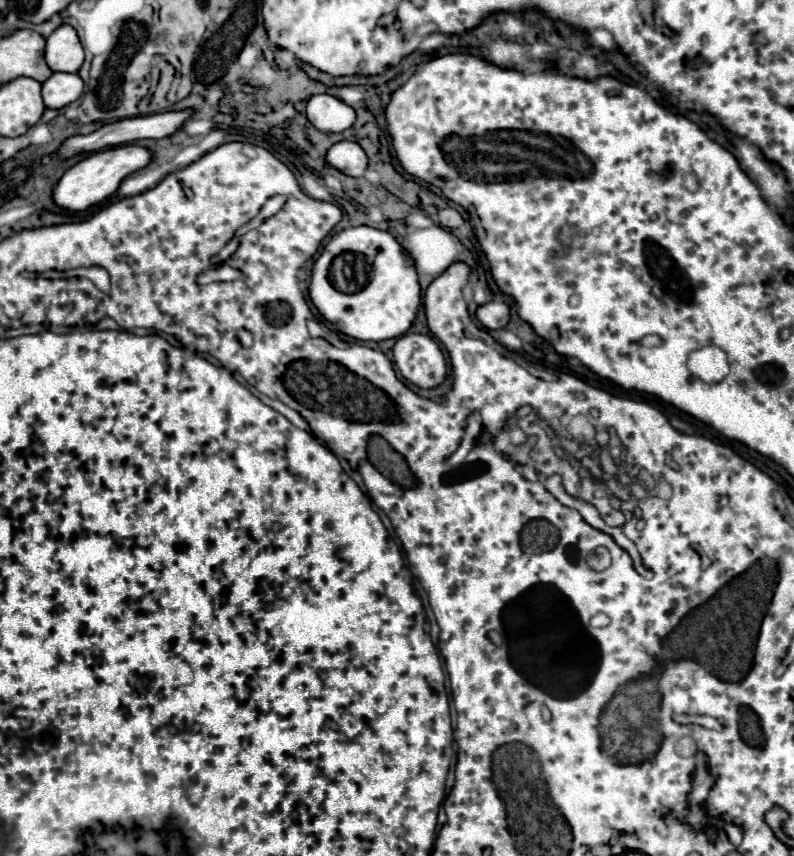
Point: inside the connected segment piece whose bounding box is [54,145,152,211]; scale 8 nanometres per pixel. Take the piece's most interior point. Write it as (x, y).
(97, 176)

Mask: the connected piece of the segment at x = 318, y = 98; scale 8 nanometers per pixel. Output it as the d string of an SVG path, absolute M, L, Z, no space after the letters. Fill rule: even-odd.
M314 95L306 105L308 121L324 133L342 133L354 125L356 113L332 95Z

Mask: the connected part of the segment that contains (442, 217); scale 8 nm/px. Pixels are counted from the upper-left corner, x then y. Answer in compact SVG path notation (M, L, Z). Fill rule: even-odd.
M446 207L446 209L442 209L440 213L438 213L438 223L442 225L442 227L446 227L446 229L456 229L456 227L460 227L460 225L464 225L464 219L462 219L462 215L456 211L456 209L452 209L452 207Z

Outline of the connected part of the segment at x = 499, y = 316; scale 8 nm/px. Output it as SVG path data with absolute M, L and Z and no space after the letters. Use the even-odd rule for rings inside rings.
M490 301L478 307L476 317L486 329L504 329L510 323L510 305L504 301Z

